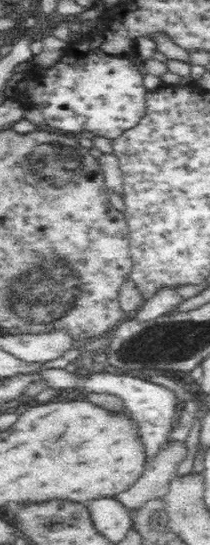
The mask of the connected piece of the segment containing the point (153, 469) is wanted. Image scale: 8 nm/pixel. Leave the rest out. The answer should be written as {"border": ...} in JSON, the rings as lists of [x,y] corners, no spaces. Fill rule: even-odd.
{"border":[[[180,441],[166,442],[157,455],[145,463],[142,474],[136,482],[114,496],[128,512],[139,511],[150,500],[162,498],[168,494],[170,483],[177,474],[177,467],[186,459],[187,447]]]}

